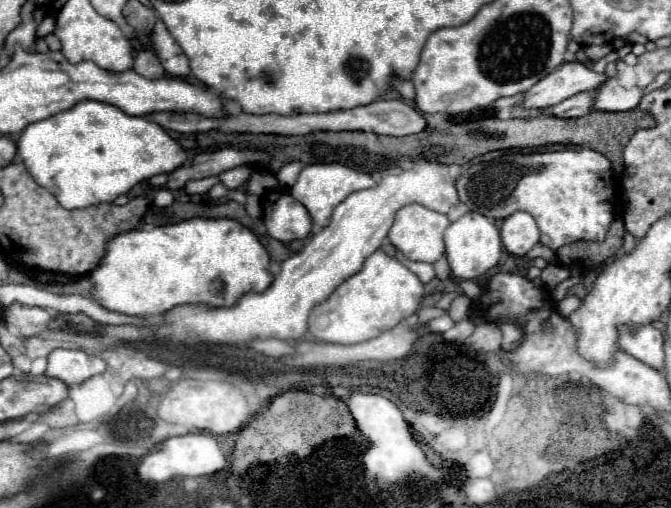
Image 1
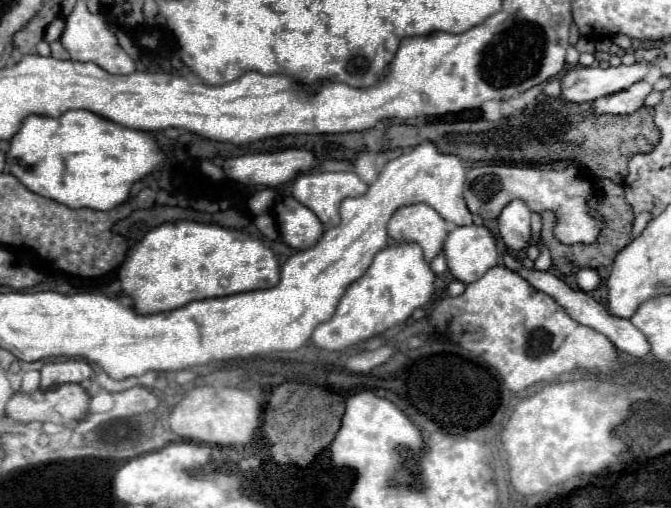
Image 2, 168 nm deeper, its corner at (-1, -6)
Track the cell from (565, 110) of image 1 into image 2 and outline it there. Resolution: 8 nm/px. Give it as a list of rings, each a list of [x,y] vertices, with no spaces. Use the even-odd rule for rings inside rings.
[[[638,81],[632,87],[618,91],[614,95],[606,95],[602,99],[596,99],[592,103],[592,115],[604,115],[604,113],[618,113],[628,115],[642,107],[646,95],[652,91],[652,85],[648,81]]]

